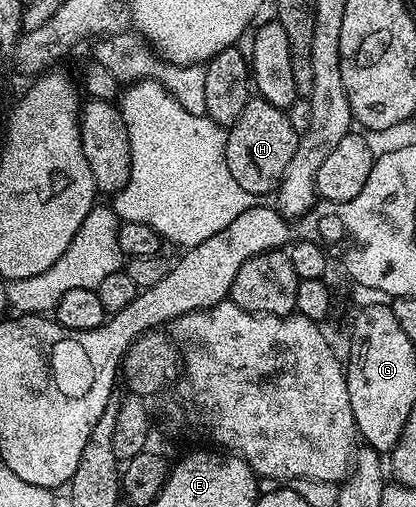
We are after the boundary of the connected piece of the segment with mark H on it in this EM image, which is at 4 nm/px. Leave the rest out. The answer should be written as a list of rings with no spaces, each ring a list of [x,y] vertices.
[[[252,97],[244,105],[244,113],[240,113],[238,120],[230,124],[226,132],[228,173],[232,173],[240,189],[255,197],[262,197],[269,191],[270,194],[277,192],[284,171],[288,169],[288,161],[292,161],[292,153],[296,153],[299,138],[283,108]]]

